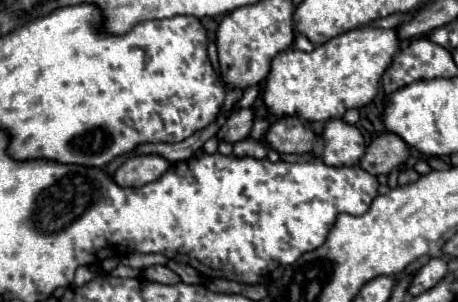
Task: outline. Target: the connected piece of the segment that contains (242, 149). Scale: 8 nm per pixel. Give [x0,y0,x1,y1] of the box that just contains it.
[234,138,268,158]

